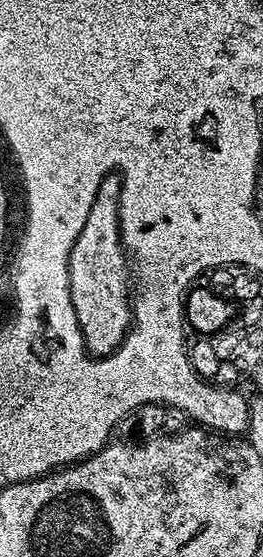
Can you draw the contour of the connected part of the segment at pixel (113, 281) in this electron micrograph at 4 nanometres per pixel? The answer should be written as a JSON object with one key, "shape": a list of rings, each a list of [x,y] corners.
{"shape":[[[117,175],[105,177],[96,191],[92,211],[72,243],[68,259],[68,283],[72,307],[90,356],[107,357],[114,352],[130,331],[132,324],[132,265],[124,248],[124,233],[118,230],[118,213],[122,179]]]}

